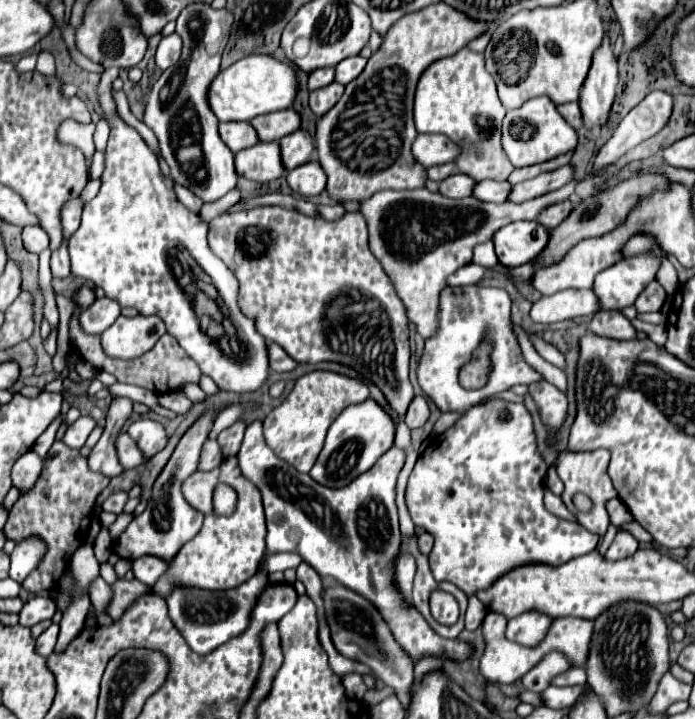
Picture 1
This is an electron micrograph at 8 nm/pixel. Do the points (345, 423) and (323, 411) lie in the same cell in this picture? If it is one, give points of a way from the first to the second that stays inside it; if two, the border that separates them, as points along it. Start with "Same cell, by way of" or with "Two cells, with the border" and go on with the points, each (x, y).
Two cells, with the border (309, 474), (321, 449), (323, 449), (331, 423), (347, 407), (362, 403), (365, 399), (370, 398)

